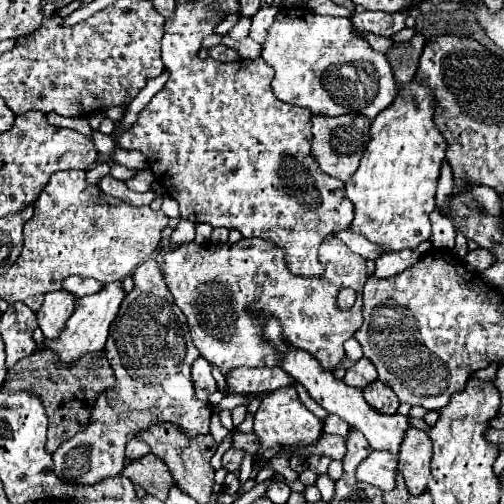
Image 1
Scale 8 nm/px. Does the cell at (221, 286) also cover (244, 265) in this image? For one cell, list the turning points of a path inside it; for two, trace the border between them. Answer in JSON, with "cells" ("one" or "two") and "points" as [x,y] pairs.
{"cells":"one","points":[[236,270]]}

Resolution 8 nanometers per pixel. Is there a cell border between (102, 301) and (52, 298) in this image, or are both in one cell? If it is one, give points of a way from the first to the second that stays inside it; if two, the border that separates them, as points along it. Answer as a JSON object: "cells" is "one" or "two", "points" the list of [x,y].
{"cells":"two","points":[[45,338],[49,340],[57,338],[58,333],[61,333],[62,327],[65,326],[65,322],[73,315],[78,298]]}

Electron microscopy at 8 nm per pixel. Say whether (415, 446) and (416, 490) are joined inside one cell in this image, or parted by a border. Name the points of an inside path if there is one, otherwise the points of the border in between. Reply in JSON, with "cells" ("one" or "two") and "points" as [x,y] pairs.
{"cells":"one","points":[[418,469]]}

